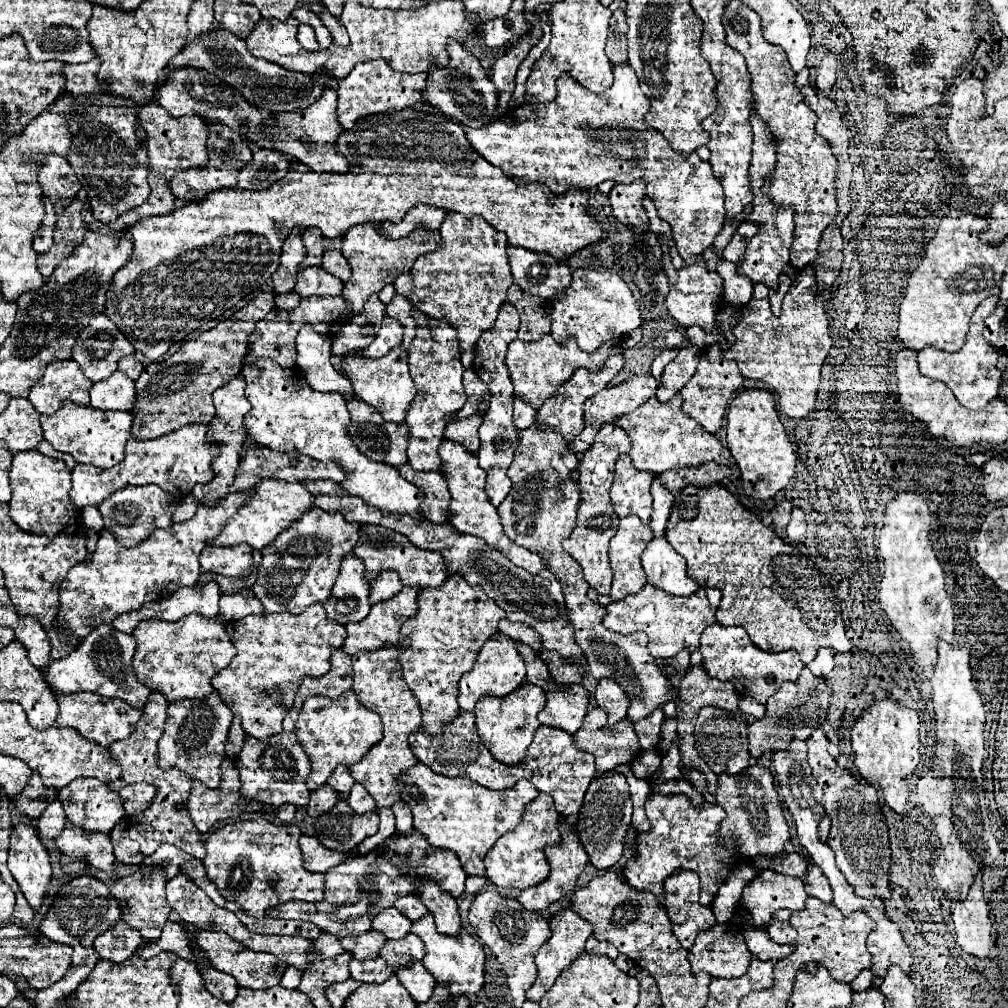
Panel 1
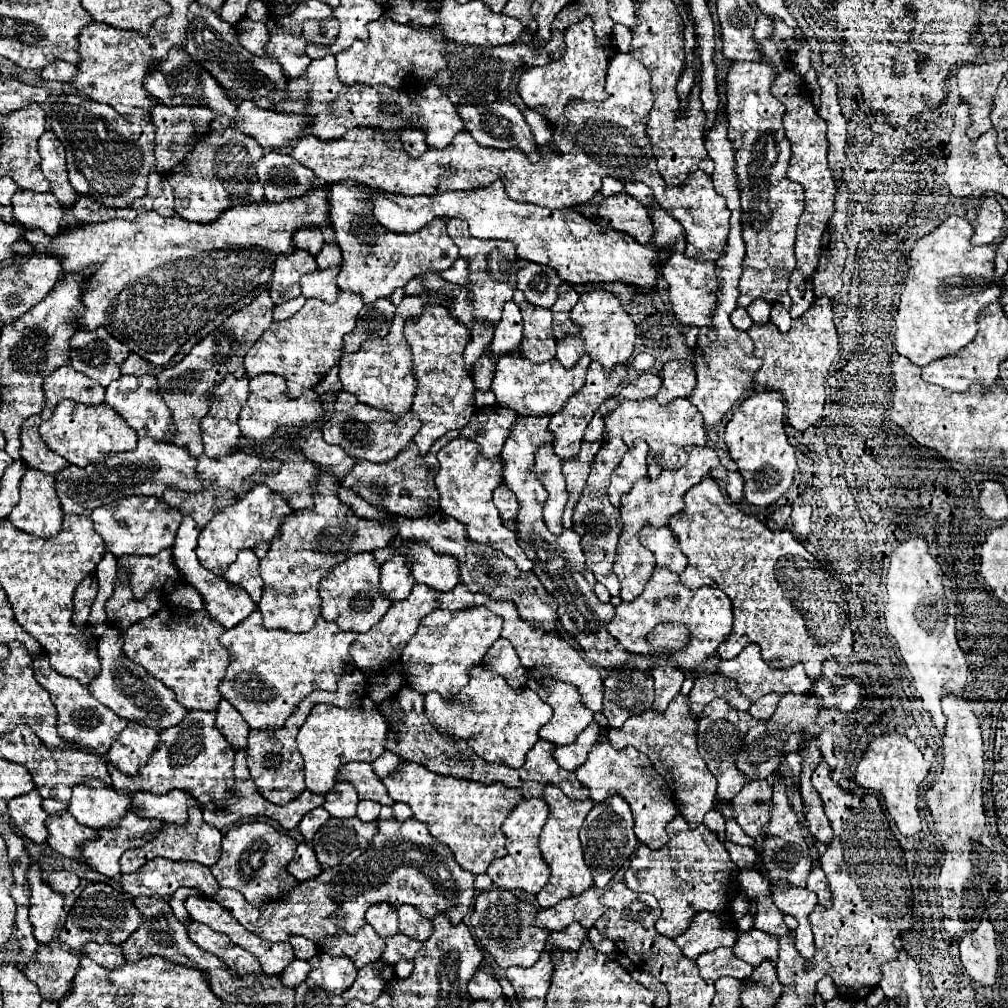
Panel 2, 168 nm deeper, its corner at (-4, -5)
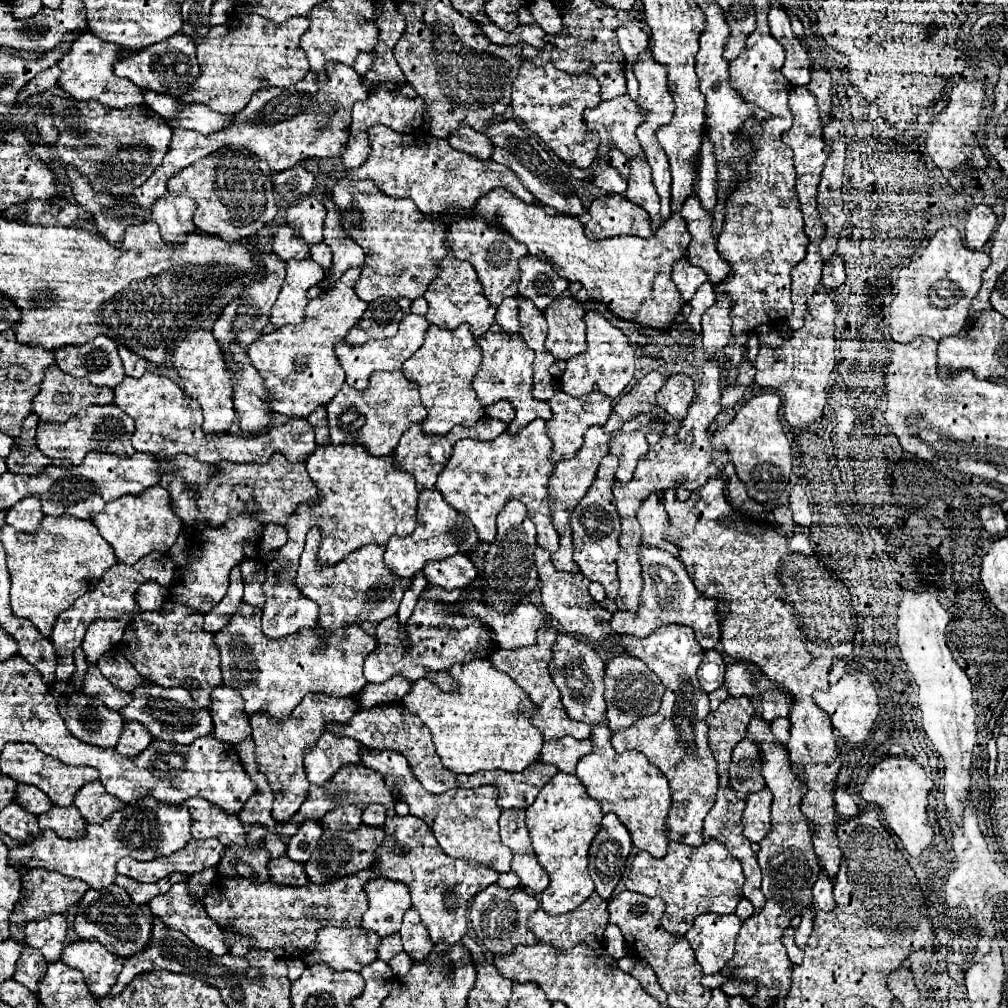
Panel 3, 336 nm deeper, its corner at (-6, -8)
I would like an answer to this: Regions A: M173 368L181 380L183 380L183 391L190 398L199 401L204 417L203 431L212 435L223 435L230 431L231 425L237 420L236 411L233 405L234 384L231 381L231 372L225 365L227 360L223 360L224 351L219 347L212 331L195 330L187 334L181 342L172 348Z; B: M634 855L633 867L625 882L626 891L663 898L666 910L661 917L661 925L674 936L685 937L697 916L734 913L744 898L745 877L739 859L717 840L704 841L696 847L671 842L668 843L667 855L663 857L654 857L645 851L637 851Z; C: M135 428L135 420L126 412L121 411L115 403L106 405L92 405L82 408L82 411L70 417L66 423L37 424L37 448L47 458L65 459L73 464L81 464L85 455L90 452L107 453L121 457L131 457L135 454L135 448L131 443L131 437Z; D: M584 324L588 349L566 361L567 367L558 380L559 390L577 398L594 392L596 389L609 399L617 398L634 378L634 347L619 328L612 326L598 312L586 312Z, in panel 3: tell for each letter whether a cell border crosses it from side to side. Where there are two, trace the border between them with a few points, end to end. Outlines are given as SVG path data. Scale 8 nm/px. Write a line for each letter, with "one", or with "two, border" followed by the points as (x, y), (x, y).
A: one
B: one
C: one
D: one

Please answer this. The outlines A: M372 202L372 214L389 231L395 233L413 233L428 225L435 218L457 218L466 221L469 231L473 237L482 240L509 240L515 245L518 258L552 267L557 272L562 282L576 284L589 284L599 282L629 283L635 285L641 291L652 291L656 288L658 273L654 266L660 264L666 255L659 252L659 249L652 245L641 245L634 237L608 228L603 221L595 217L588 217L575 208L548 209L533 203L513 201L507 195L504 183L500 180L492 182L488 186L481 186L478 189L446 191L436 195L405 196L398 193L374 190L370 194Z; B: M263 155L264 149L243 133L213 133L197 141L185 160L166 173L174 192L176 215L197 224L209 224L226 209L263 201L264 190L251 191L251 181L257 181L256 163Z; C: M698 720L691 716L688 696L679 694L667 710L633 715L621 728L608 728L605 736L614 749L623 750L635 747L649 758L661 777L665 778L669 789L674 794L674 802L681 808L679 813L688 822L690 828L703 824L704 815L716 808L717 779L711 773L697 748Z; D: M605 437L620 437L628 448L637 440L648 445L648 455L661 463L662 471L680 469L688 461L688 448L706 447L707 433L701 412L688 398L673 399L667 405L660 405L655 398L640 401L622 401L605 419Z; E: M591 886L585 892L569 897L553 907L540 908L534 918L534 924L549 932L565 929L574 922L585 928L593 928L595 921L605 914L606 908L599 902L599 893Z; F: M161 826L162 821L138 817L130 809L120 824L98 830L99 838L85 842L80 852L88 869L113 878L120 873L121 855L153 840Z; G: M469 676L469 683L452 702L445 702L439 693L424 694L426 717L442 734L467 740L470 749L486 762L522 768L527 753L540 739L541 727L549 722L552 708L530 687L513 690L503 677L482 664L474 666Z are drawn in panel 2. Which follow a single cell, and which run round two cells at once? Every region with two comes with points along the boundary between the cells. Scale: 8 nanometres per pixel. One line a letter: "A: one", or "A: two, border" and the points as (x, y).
A: one
B: one
C: one
D: one
E: one
F: one
G: one

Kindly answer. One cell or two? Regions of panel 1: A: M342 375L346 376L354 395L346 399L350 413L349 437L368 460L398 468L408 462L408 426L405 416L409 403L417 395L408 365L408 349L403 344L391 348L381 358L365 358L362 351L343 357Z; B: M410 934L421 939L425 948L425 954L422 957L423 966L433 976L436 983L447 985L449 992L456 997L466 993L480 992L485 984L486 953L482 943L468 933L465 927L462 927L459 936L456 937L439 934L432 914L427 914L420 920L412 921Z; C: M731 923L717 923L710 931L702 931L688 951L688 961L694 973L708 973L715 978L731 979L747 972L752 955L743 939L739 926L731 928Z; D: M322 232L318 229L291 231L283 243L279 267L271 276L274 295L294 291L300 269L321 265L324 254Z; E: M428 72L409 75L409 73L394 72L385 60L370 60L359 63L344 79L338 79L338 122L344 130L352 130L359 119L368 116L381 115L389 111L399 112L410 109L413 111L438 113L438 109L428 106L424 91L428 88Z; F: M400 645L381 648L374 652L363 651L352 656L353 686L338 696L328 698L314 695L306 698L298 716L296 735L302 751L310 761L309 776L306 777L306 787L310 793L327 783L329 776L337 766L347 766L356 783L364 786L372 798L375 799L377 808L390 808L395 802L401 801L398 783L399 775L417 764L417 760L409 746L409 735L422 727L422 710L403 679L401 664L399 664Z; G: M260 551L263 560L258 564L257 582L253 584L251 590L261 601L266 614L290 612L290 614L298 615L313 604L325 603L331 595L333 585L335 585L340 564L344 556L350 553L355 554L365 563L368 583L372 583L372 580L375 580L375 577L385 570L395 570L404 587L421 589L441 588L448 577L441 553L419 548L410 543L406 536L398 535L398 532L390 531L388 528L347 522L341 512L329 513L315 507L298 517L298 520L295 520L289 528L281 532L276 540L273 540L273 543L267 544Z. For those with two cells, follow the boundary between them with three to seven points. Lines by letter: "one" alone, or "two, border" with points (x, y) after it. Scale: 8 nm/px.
A: two, border (354, 395), (357, 395), (374, 407), (388, 421), (404, 423)
B: one
C: one
D: two, border (302, 232), (301, 239), (306, 249), (306, 255), (299, 265), (300, 268)
E: one
F: two, border (352, 689), (356, 697), (380, 718), (382, 738), (362, 758), (349, 767)
G: two, border (360, 525), (359, 534), (355, 546), (351, 550), (352, 552)

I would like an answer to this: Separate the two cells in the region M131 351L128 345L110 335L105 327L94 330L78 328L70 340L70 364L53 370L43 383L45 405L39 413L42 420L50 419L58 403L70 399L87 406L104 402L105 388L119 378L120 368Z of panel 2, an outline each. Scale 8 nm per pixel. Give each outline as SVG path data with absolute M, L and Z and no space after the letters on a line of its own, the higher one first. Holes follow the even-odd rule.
M99 326L94 330L80 327L70 340L71 367L80 373L85 373L90 380L97 381L102 387L108 387L122 375L120 373L121 365L130 354L129 346L115 339L105 327Z
M71 364L53 370L43 383L45 405L39 413L42 420L50 419L58 403L70 399L87 406L104 402L105 388L97 381L90 380L85 373L80 373Z

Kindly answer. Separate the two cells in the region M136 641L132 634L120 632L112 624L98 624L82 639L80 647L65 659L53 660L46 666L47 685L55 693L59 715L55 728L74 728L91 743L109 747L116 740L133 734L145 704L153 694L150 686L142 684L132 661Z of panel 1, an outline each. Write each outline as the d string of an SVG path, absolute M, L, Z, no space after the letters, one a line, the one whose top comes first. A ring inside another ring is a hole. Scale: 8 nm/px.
M98 624L82 639L80 647L65 659L53 660L46 666L45 679L54 693L93 692L104 698L122 700L143 713L145 704L153 694L150 686L142 684L135 673L132 661L136 641L132 634L120 632L112 624Z
M74 692L71 694L55 693L59 705L59 715L53 726L55 728L74 728L91 743L109 747L116 740L121 740L133 734L133 729L140 720L142 713L131 705L118 699L104 698L93 692Z

